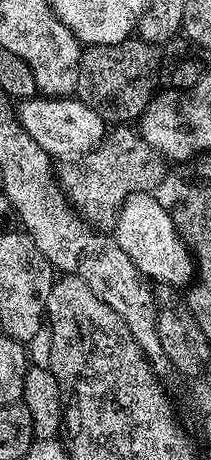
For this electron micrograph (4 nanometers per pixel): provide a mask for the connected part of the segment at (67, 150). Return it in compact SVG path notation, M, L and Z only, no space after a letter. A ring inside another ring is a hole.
M36 97L18 104L17 116L25 133L53 157L78 157L98 147L105 138L105 122L93 108L76 97Z

